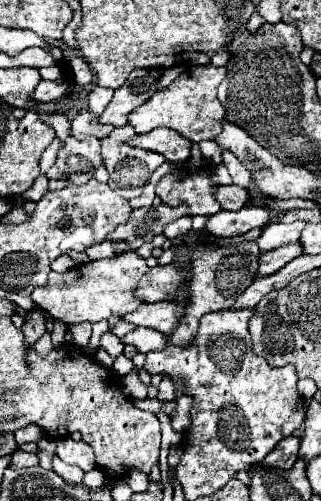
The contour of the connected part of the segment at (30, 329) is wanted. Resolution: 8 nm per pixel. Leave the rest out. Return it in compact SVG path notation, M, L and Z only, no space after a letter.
M29 313L29 317L23 323L23 333L25 333L25 343L29 345L29 349L33 349L33 345L37 343L37 339L45 333L45 319L39 313Z

